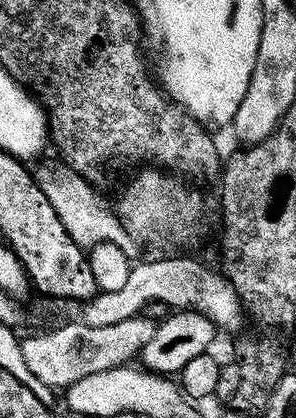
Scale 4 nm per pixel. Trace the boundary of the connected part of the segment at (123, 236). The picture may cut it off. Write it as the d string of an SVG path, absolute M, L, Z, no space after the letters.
M65 164L59 165L56 169L54 165L35 167L34 180L37 185L40 186L40 190L43 191L44 196L48 198L48 202L51 203L52 208L56 212L56 216L60 218L60 222L64 225L64 230L68 232L68 236L72 238L72 242L75 242L82 248L84 252L91 251L97 243L110 243L116 245L117 248L123 249L124 253L128 256L133 255L133 252L140 247L137 237L132 231L125 225L125 221L115 211L106 210L103 198L96 192L95 187L89 180L83 178L82 175L76 170L72 170L71 167Z

